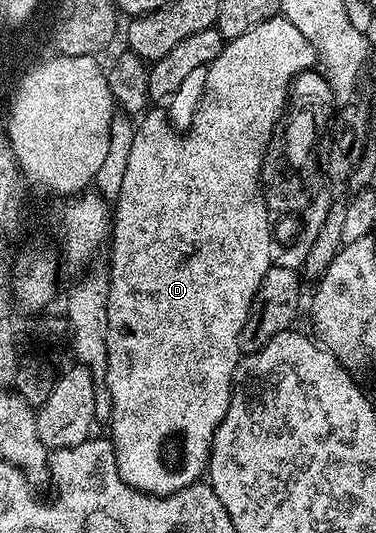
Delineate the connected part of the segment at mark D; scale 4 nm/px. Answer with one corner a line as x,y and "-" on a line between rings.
275,17
264,21
260,25
256,25
256,29
248,29
248,33
244,33
244,37
236,37
229,40
223,46
220,57
216,57
205,68
204,76
206,75
206,92
202,95
202,100
198,103
198,112
194,115
194,120
190,123
190,132
181,139
176,132
170,128
170,123
166,120
166,115
162,111
147,110
145,114
137,120
134,129
134,140
132,141
132,150
128,153
128,166
124,172
124,181
120,184
120,193
117,199
112,203
112,230
108,236
110,247
110,271
108,270
108,278
110,284
108,285
108,333
106,340
108,341
108,361
106,362
106,369
104,372
104,386
110,395
111,399
111,417
108,422
108,438
114,444
114,452
116,453
116,465
120,469
120,477
128,485
132,485
138,491
143,491
149,495
171,495
180,489
184,489
188,485
199,482
207,474
208,464
210,462
210,450
212,449
212,441
216,429
220,425
220,421
224,421
224,413
228,413
228,405
230,404
230,389
234,381
234,371
238,367
240,358
240,340
242,338
242,330
246,324
246,318
250,315
250,306
256,297
256,289
260,289
260,281
264,277
264,273
268,273
268,269
272,266
272,255
270,259
270,222
272,216
270,210
266,208
264,197
260,197
258,191
258,183
254,183
254,175
260,174
258,171
258,155
262,155
262,143
266,143
266,135
270,135
270,123
274,123
274,115
278,115
278,107
282,107
282,87
286,87
286,79
295,77
299,68
304,67
308,69
308,65
312,65
316,60
316,52
314,47
309,44
309,41
296,29
295,25
283,17

